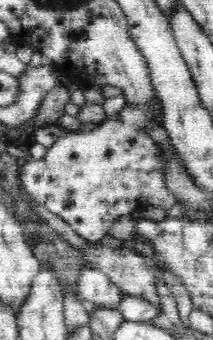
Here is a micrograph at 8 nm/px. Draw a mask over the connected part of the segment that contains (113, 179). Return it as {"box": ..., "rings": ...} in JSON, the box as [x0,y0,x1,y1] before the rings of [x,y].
{"box":[18,95,176,242],"rings":[[[156,95],[149,104],[140,107],[125,105],[117,116],[107,118],[102,125],[94,127],[89,132],[64,132],[49,148],[40,161],[27,160],[20,164],[18,178],[23,189],[34,201],[45,207],[50,213],[58,215],[82,238],[98,242],[111,229],[113,222],[122,215],[140,212],[148,205],[170,209],[176,204],[174,194],[166,188],[166,172],[164,158],[160,154],[158,144],[148,134],[148,129],[154,128],[154,115],[159,115],[163,121],[163,107],[160,96]]]}

